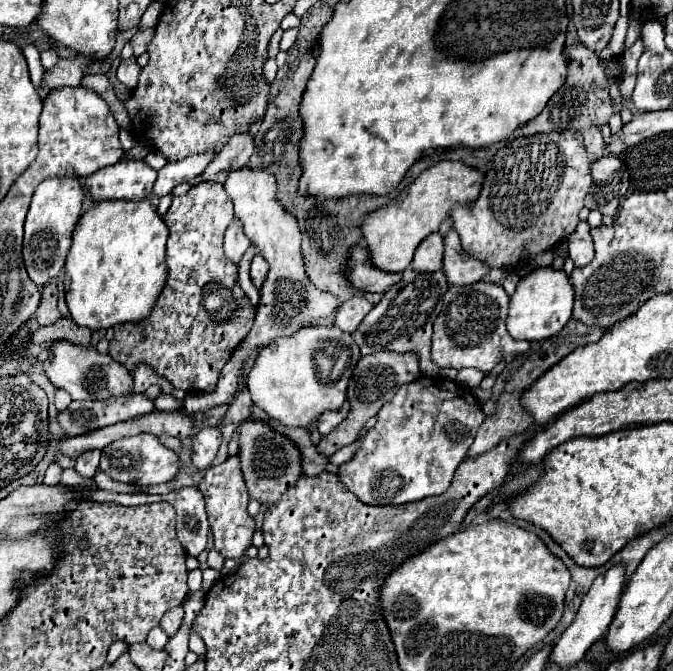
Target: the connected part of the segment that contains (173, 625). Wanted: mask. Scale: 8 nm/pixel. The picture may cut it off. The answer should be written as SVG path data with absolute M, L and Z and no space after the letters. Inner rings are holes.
M182 606L173 607L163 615L160 621L160 627L169 638L173 637L181 627L184 618L184 610Z

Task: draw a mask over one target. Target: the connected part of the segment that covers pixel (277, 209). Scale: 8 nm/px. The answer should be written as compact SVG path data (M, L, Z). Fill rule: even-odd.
M247 167L235 169L225 181L225 191L233 199L235 217L243 223L245 235L251 239L251 243L257 247L257 251L267 259L269 273L263 281L263 287L259 289L261 299L257 305L253 329L239 343L239 347L235 349L235 353L231 355L227 365L223 367L223 371L219 375L217 389L213 393L189 393L183 399L187 413L207 411L211 407L231 403L235 397L235 391L239 387L239 383L237 383L239 371L245 367L247 359L253 353L261 351L263 347L269 347L279 337L295 335L305 325L319 323L321 319L335 313L335 309L339 307L337 297L333 293L321 291L315 285L311 285L311 281L309 281L309 275L305 271L303 251L301 251L301 231L299 231L295 217L291 217L287 211L283 211L283 207L275 201L275 193L277 193L275 177L271 177L271 173L267 173L267 171L251 171Z

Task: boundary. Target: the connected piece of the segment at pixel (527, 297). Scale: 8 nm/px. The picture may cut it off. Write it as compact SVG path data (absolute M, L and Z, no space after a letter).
M539 267L517 283L517 289L509 303L507 331L513 339L541 341L559 333L571 319L571 311L573 311L573 285L569 277L563 271Z

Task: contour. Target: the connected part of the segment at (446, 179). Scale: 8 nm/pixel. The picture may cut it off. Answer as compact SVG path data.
M443 160L437 165L425 169L405 191L399 193L397 199L385 205L385 209L377 209L371 217L363 223L365 241L371 253L371 261L391 273L405 271L413 261L413 253L419 243L439 231L441 223L447 219L449 211L455 205L471 205L481 193L483 187L483 173L461 163L461 161Z

